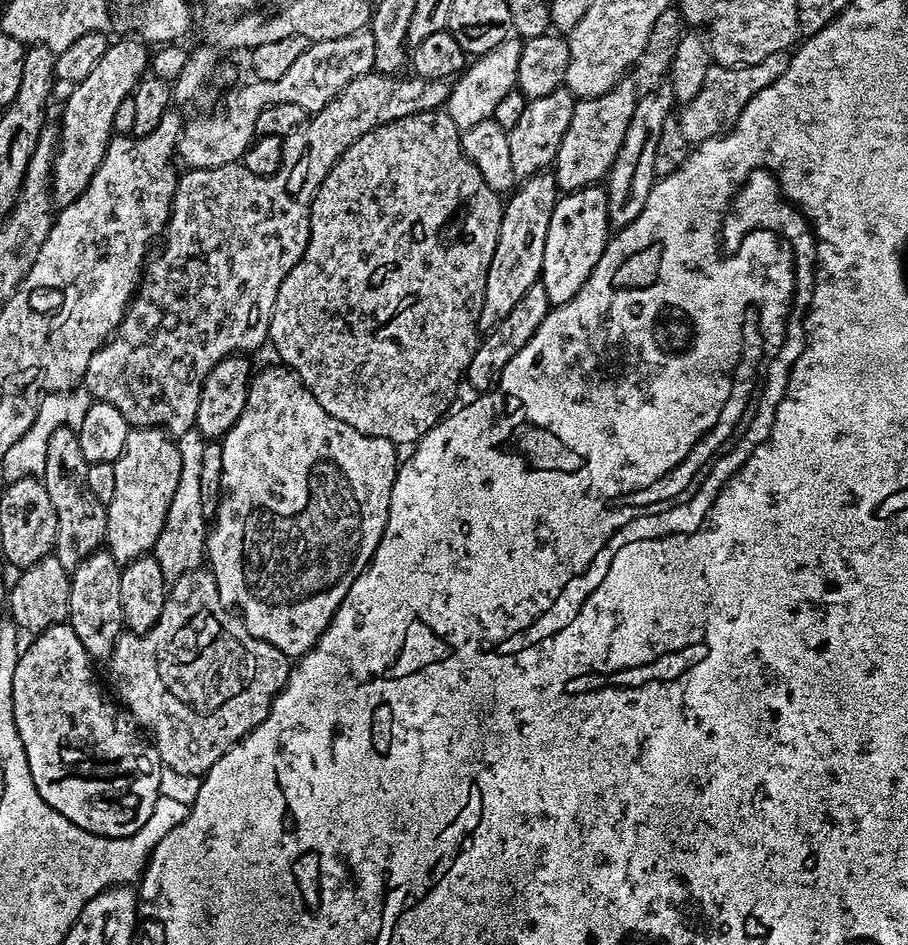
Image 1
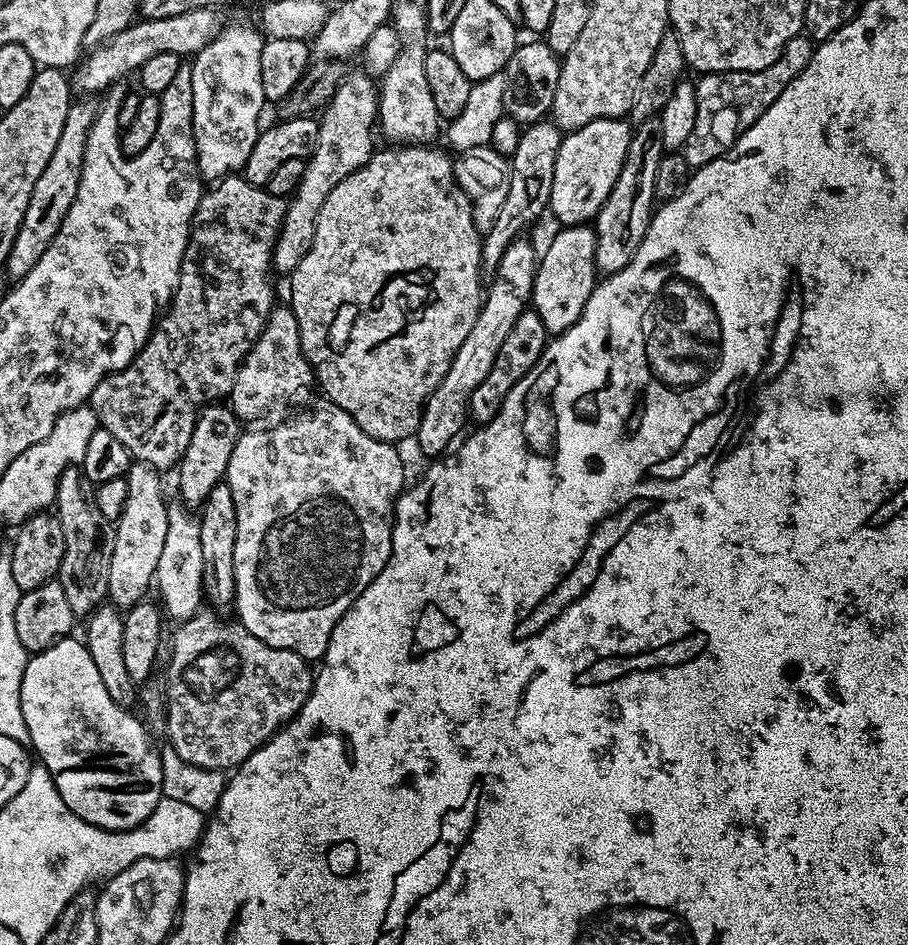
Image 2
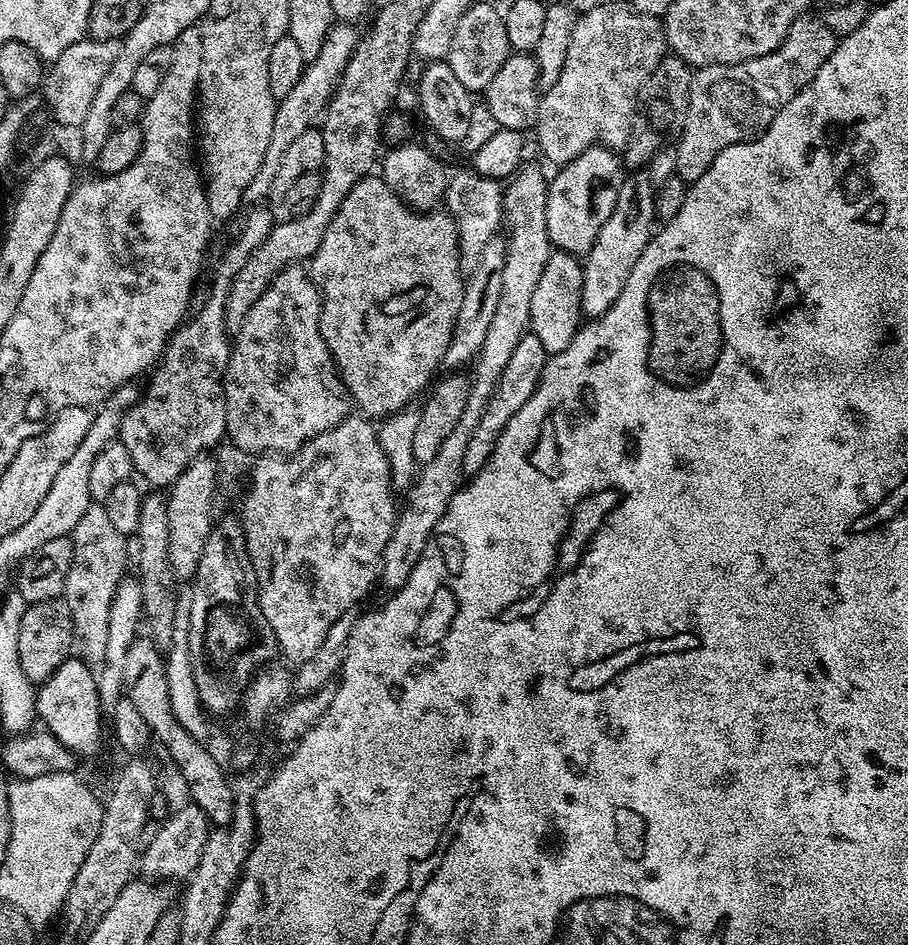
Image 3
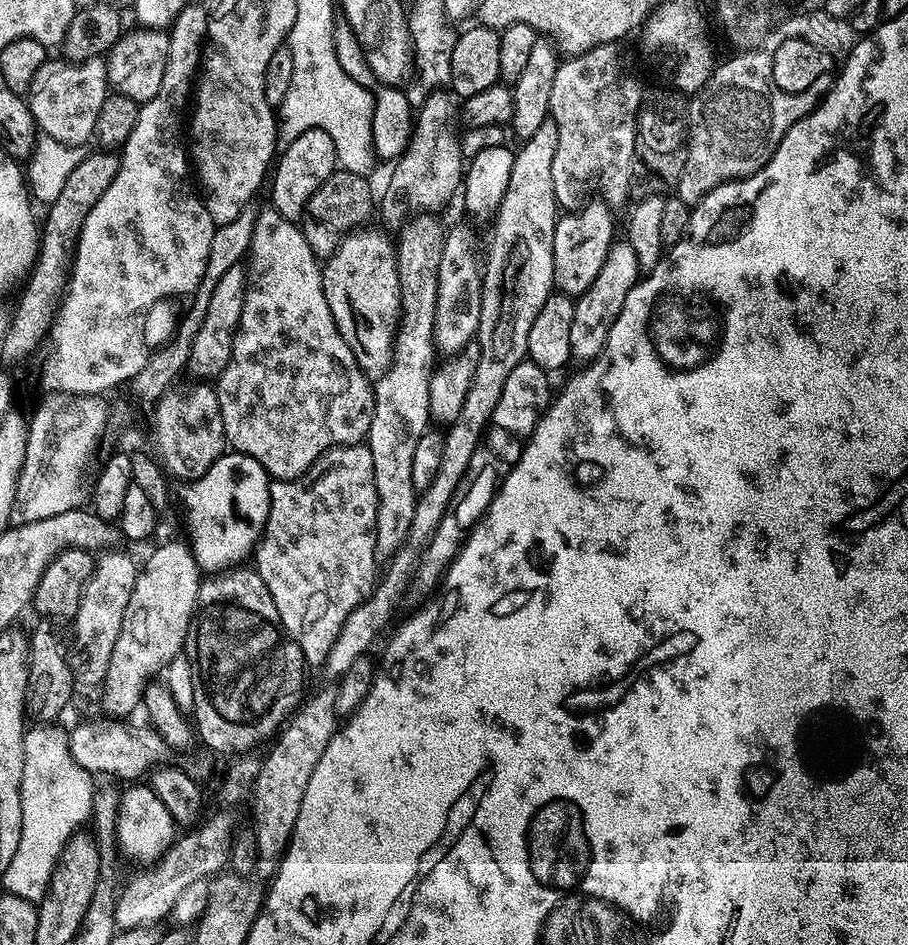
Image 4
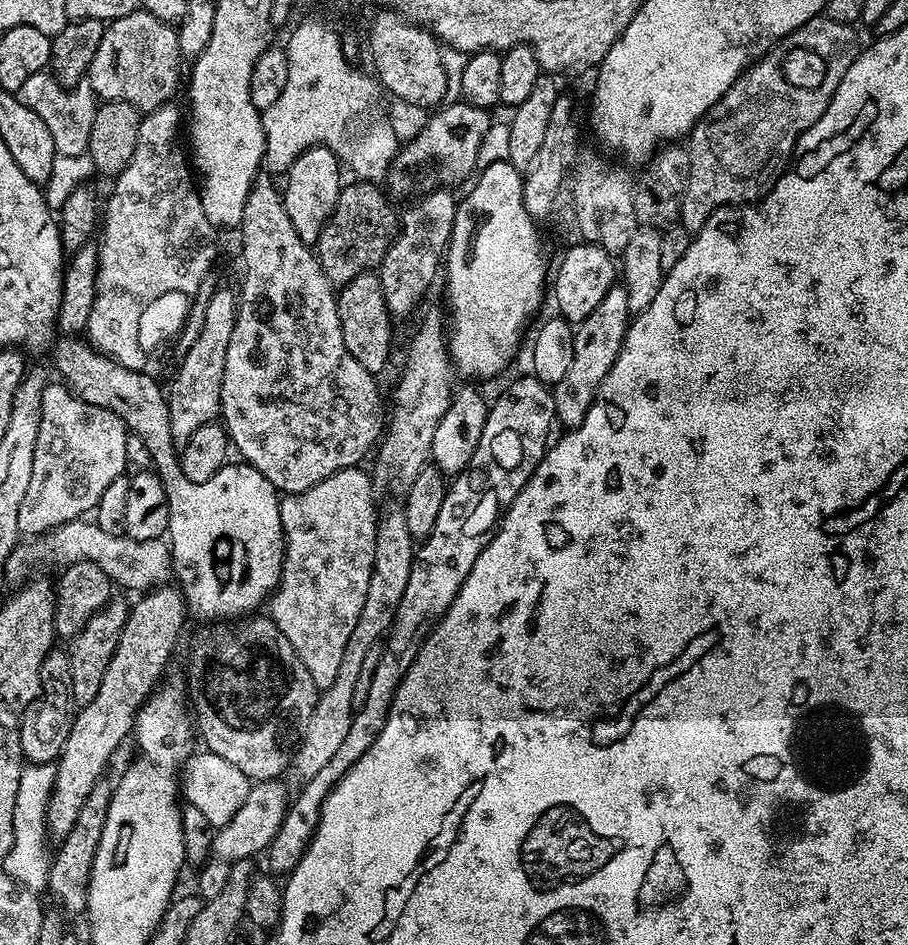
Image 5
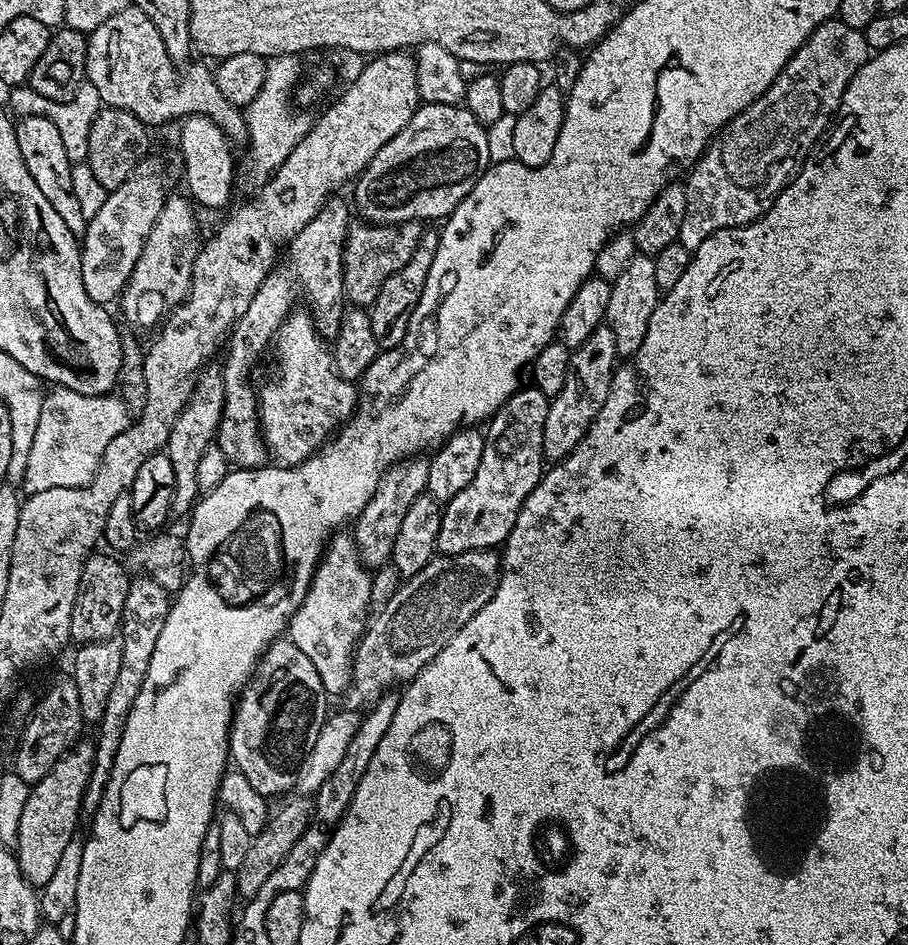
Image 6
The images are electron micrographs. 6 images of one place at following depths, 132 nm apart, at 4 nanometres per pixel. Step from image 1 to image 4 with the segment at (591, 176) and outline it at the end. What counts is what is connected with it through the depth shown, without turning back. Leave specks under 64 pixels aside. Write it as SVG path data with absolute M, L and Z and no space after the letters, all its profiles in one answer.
M603 199L591 200L581 203L575 210L565 211L557 219L554 230L555 287L565 296L573 298L581 296L590 286L590 282L598 278L598 270L602 270L602 262L606 262L606 254L614 242L613 209Z

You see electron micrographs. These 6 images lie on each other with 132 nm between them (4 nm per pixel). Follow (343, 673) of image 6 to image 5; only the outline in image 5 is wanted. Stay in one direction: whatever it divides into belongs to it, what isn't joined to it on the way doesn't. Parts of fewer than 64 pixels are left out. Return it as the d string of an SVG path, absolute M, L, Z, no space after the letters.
M363 467L343 468L334 474L330 474L322 482L310 486L310 490L305 492L294 492L285 495L280 502L280 521L284 531L284 572L280 575L280 585L270 597L270 615L272 620L286 634L290 646L302 658L306 670L310 670L310 678L314 678L317 689L323 690L334 682L334 677L338 674L338 665L342 662L342 653L346 650L346 641L350 638L350 633L354 631L354 622L358 622L358 614L362 614L362 602L366 602L366 589L370 586L370 574L374 566L374 542L376 541L376 522L378 519L378 507L376 500L372 497L372 484L374 480L371 475L364 473Z

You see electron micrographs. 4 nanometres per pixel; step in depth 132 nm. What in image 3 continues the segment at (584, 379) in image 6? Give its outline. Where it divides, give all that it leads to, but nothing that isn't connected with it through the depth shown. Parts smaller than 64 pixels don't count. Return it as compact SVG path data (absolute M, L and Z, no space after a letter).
M640 170L625 175L622 186L618 190L618 202L614 202L614 210L610 218L606 218L606 226L598 230L598 238L588 255L583 257L584 277L582 278L582 313L588 318L598 318L618 302L618 294L626 286L630 278L630 270L642 258L642 250L652 241L656 218L656 191L653 180L647 171Z

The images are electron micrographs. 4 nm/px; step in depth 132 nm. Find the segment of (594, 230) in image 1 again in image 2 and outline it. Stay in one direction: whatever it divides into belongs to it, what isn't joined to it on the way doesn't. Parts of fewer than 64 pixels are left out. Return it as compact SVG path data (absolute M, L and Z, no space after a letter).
M569 224L559 229L561 232L553 238L548 244L548 249L543 249L542 255L539 257L536 265L536 277L534 278L534 286L532 287L532 299L530 301L531 311L538 314L538 318L542 318L542 326L546 326L546 330L549 334L559 334L564 332L574 324L578 322L578 318L582 314L582 310L586 310L586 302L590 298L590 294L596 289L598 283L598 269L596 266L596 234L595 231L588 224Z

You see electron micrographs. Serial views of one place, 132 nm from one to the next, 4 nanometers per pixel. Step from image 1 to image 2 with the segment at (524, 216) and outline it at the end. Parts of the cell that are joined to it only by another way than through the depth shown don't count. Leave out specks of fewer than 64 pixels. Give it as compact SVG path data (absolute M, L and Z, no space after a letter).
M521 238L506 246L502 262L498 262L495 272L491 273L492 285L489 288L487 285L483 293L480 313L478 318L474 318L470 334L466 334L466 342L458 346L458 354L454 354L450 362L450 370L446 370L442 382L438 382L434 394L430 394L424 404L424 413L414 440L415 443L420 443L421 450L428 458L447 453L457 437L465 431L464 423L469 423L470 420L468 407L470 398L474 398L474 390L482 386L482 378L486 378L490 366L494 366L494 358L498 358L498 350L502 350L502 341L505 340L506 334L510 334L514 322L518 322L518 318L529 307L537 263L538 248L536 252L535 246L528 238Z

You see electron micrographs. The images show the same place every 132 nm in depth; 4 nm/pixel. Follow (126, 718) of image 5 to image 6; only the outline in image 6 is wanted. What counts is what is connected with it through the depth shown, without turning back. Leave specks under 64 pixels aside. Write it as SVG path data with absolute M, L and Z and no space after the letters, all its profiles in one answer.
M81 739L58 762L54 770L42 778L42 782L28 789L26 806L22 806L22 818L18 818L18 838L14 845L14 855L20 873L33 886L43 886L53 875L65 847L72 836L77 835L76 823L82 817L84 791L90 782L92 763L96 745L91 739Z

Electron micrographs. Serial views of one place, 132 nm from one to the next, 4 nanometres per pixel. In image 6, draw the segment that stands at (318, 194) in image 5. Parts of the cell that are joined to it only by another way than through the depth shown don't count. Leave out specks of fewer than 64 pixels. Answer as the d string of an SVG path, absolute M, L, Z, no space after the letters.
M330 198L322 206L318 214L314 214L314 218L310 218L310 222L306 222L306 226L302 226L302 230L298 230L298 234L293 240L289 240L286 245L286 251L288 251L288 268L296 275L296 280L300 283L300 292L304 295L307 311L312 313L313 320L316 321L316 329L319 330L320 335L325 338L335 338L340 330L340 323L344 317L346 311L346 297L344 294L344 239L348 236L348 226L350 223L350 217L348 217L348 208L342 201L336 200L337 198Z

